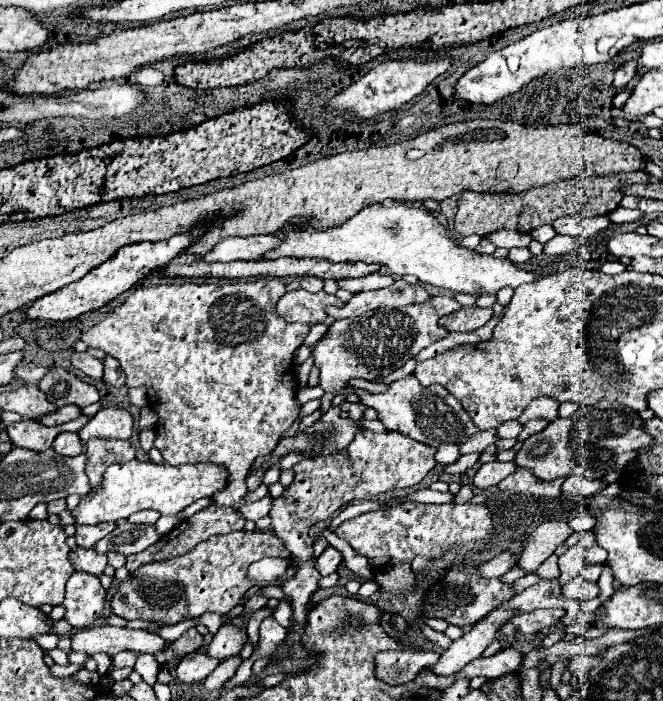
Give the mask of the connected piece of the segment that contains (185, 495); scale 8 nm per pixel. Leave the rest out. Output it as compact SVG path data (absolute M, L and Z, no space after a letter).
M137 458L125 464L113 464L103 474L103 490L89 492L85 500L73 510L77 524L97 524L97 522L115 522L119 518L129 518L139 510L157 510L159 514L173 516L187 508L189 504L201 498L213 498L213 494L225 490L229 482L229 472L225 466L215 464L183 464L183 466L169 466L169 464L153 464L153 462L139 462Z

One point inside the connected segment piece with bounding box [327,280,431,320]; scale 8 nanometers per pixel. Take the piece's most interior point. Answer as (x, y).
(399, 294)

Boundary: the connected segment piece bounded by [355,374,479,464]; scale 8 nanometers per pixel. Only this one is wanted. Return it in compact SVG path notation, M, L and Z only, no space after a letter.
M411 374L403 380L397 380L391 384L391 388L383 394L369 394L367 390L355 390L359 400L367 404L369 408L375 408L379 412L379 420L387 426L387 430L401 432L421 444L437 448L437 462L439 464L455 464L459 460L459 446L479 432L475 422L469 418L467 410L461 406L461 402L455 398L455 404L417 404L419 396L423 394L423 388L419 380Z

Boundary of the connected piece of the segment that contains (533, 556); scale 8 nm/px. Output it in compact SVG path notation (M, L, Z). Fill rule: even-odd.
M567 520L543 522L533 530L533 540L529 540L529 548L525 548L519 560L519 568L523 568L527 574L533 574L545 562L545 558L549 558L555 548L569 538L571 532L573 530Z

